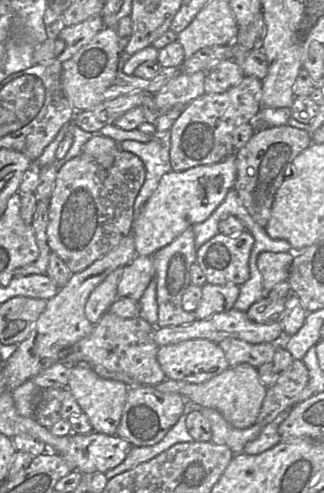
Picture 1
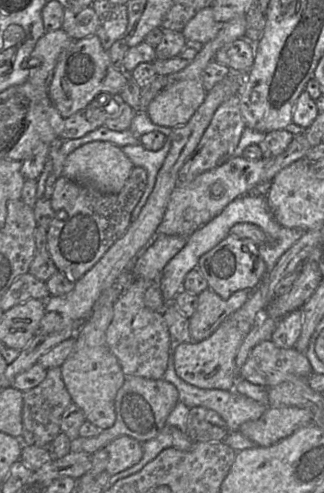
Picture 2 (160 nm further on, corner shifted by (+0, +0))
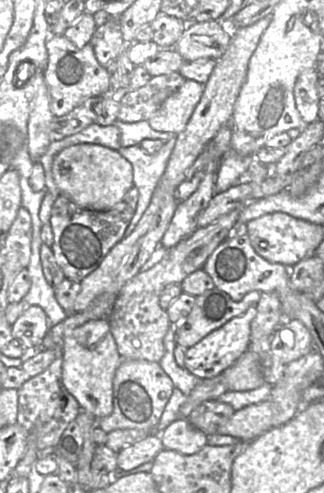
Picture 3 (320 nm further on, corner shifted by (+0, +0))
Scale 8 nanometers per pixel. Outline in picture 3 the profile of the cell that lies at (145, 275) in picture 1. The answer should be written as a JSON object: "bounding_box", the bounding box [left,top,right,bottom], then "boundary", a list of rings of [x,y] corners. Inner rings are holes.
{"bounding_box":[160,172,217,250],"boundary":[[[217,172],[206,173],[197,190],[185,201],[178,201],[171,222],[165,231],[160,245],[169,250],[189,237],[198,228],[197,217],[208,206],[215,194]]]}

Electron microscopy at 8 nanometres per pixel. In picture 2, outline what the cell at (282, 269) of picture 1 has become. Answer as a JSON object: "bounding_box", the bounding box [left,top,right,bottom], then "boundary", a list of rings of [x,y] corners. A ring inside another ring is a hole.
{"bounding_box":[173,275,267,390],"boundary":[[[267,275],[251,293],[245,304],[228,316],[220,326],[202,341],[179,344],[173,351],[173,362],[177,375],[185,382],[203,389],[232,390],[238,380],[235,358],[243,340],[264,315],[267,306]]]}

